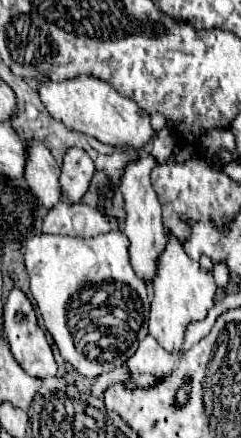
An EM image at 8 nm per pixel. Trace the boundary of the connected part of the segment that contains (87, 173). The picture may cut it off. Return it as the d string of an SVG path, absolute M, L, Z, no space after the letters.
M69 147L63 157L61 167L61 185L63 185L63 199L65 201L79 201L95 173L93 159L87 155L87 151L79 147Z

